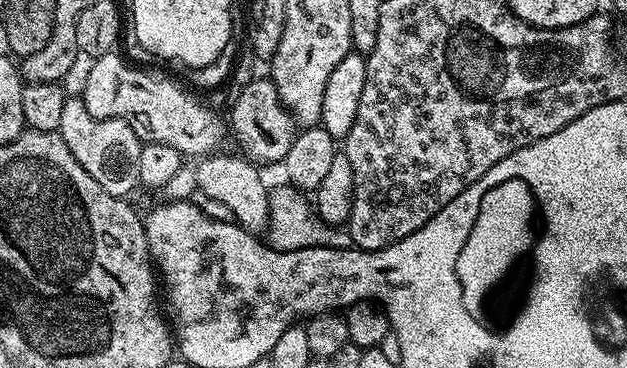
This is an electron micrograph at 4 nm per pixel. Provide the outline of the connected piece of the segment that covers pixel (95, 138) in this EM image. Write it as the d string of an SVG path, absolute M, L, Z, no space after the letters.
M80 97L67 98L64 110L60 116L60 125L57 130L61 135L64 145L72 149L72 157L80 161L84 173L113 195L129 196L133 187L139 186L136 169L140 162L140 149L143 142L132 133L132 125L123 119L97 119L88 113L84 101Z

